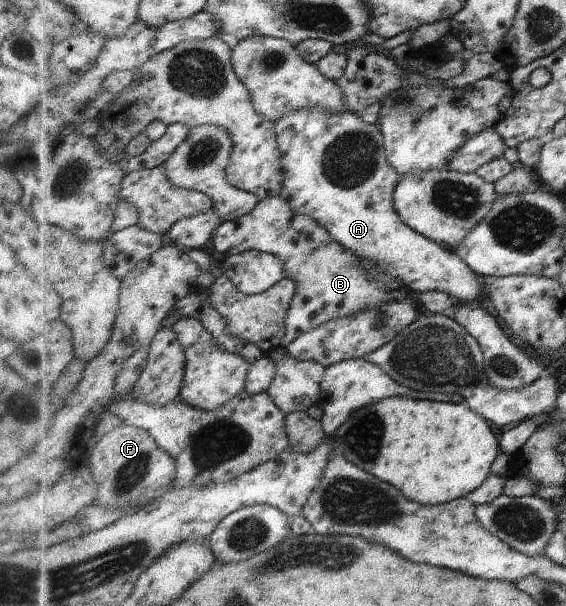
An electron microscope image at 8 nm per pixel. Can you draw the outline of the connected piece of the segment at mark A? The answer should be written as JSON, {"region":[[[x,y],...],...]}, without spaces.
{"region":[[[297,110],[282,117],[278,122],[275,122],[276,136],[278,145],[280,146],[282,173],[284,177],[284,188],[279,194],[285,198],[285,201],[292,205],[292,208],[301,215],[313,218],[317,223],[325,226],[328,232],[336,239],[346,250],[353,252],[358,258],[372,262],[378,266],[385,274],[393,276],[399,280],[403,288],[408,291],[418,291],[420,293],[428,291],[447,292],[456,299],[457,304],[465,303],[467,301],[475,301],[481,293],[484,293],[484,283],[480,281],[481,276],[474,272],[468,263],[465,263],[457,254],[449,251],[449,249],[439,245],[437,242],[425,237],[417,230],[410,228],[404,220],[400,217],[400,213],[396,210],[394,204],[395,190],[398,181],[402,178],[400,173],[389,163],[386,156],[386,149],[384,146],[384,133],[381,131],[379,125],[371,124],[369,120],[364,120],[363,117],[357,116],[355,112],[345,112],[341,114],[331,114],[323,110]]]}

